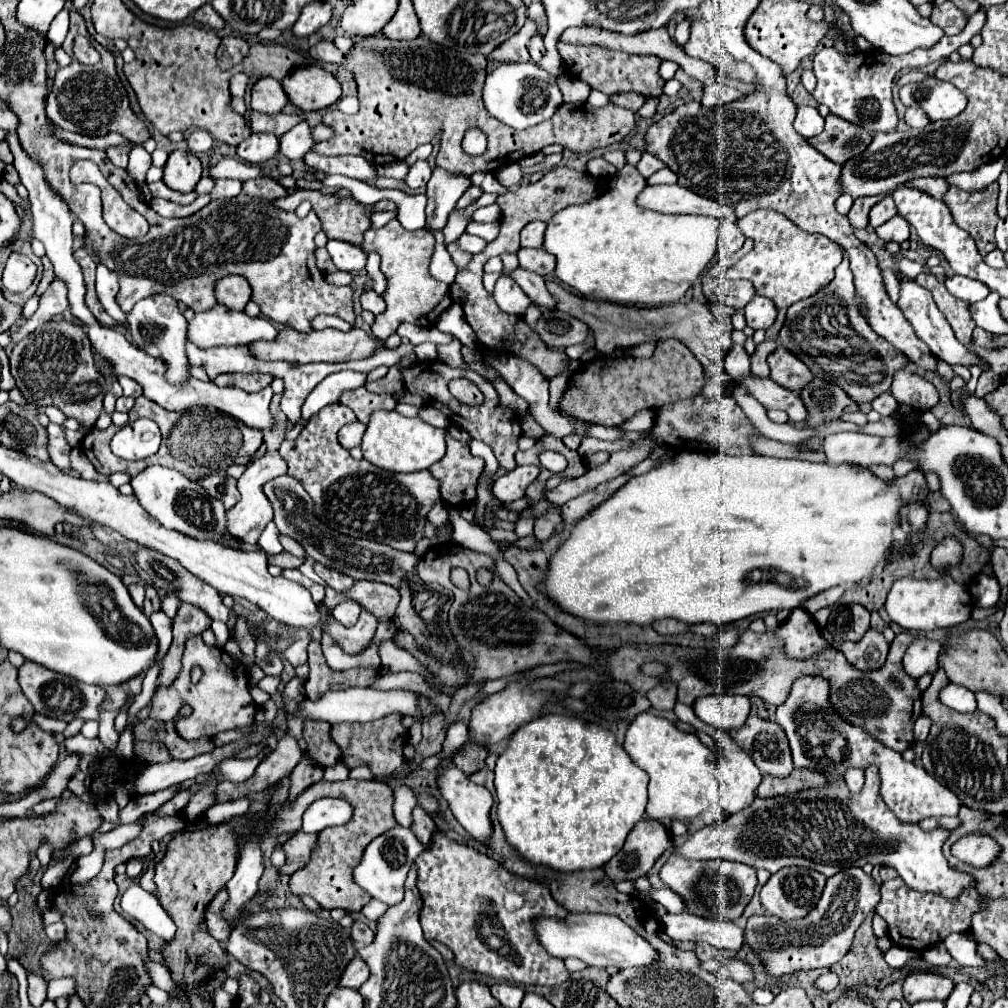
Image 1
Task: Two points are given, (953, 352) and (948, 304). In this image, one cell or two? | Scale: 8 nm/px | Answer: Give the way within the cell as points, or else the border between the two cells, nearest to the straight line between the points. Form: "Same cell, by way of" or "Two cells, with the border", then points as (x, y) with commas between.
Two cells, with the border (916, 282), (930, 291), (934, 298), (934, 303), (936, 303), (938, 309), (946, 316), (947, 322), (952, 326), (956, 339), (960, 343), (968, 345)

